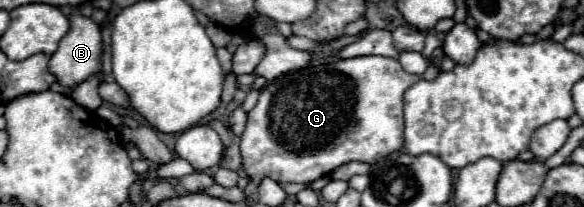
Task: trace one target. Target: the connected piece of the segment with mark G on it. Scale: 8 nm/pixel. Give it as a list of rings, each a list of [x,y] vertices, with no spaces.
[[[360,56],[350,60],[334,60],[328,64],[310,64],[302,70],[290,72],[260,92],[258,104],[248,112],[246,130],[240,136],[242,166],[256,186],[264,178],[276,182],[312,182],[330,176],[338,166],[358,160],[376,164],[384,156],[398,152],[404,146],[404,92],[420,82],[434,80],[440,70],[430,64],[424,74],[408,74],[398,60],[384,56]]]

